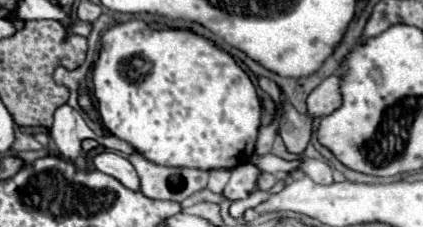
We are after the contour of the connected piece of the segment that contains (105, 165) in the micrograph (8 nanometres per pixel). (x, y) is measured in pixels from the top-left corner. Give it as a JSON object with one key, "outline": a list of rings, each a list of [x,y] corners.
{"outline":[[[105,151],[101,155],[97,155],[93,159],[95,169],[115,177],[121,185],[125,185],[131,191],[139,191],[139,177],[137,171],[133,169],[133,165],[129,163],[127,157],[123,157],[121,153],[113,153],[113,151]]]}

